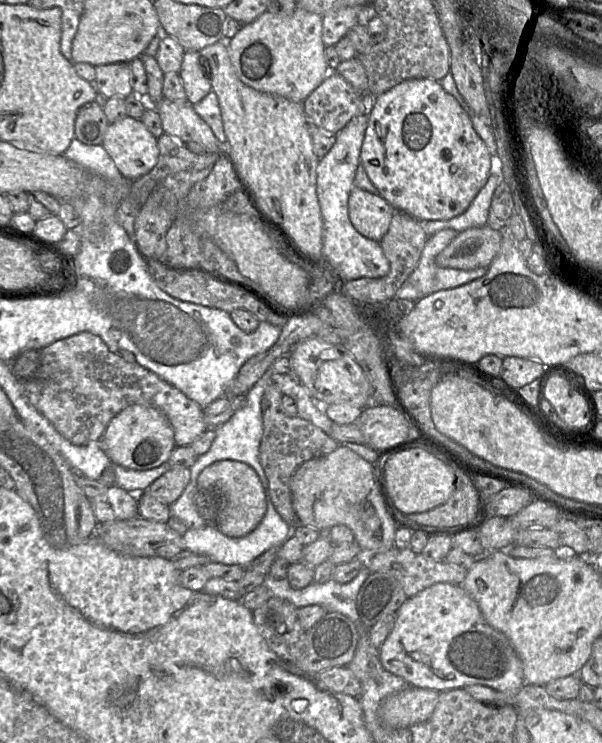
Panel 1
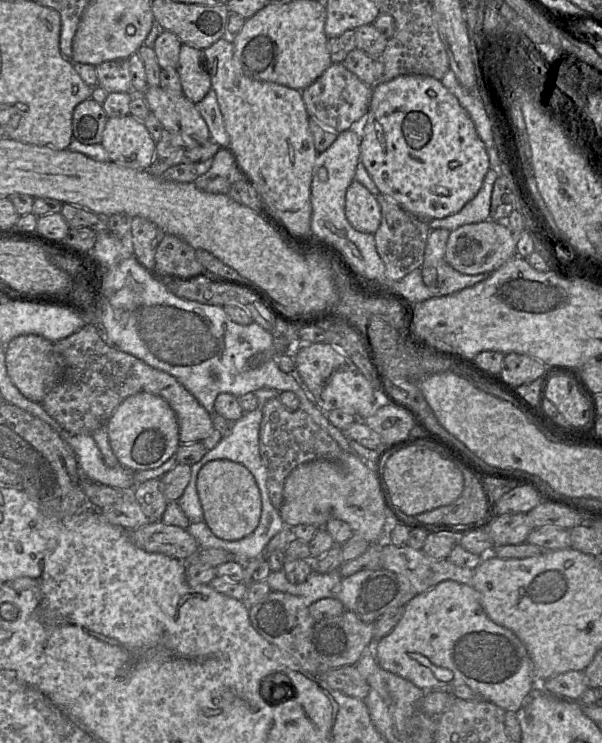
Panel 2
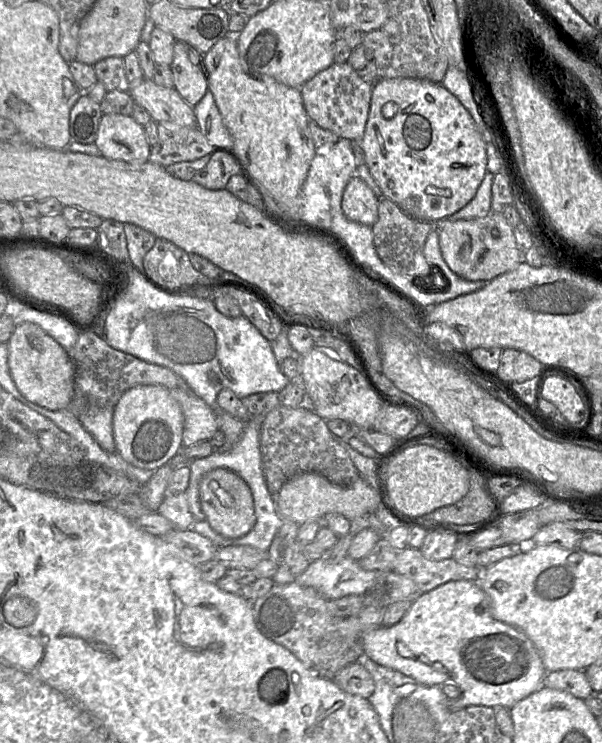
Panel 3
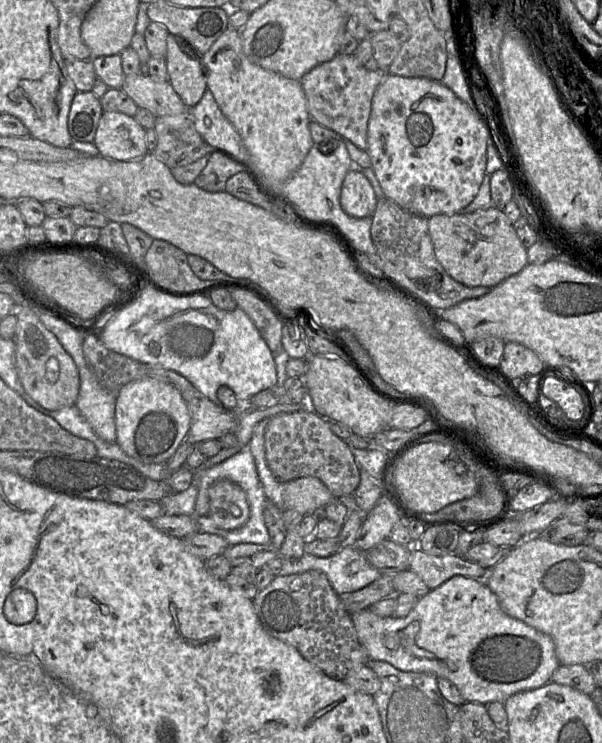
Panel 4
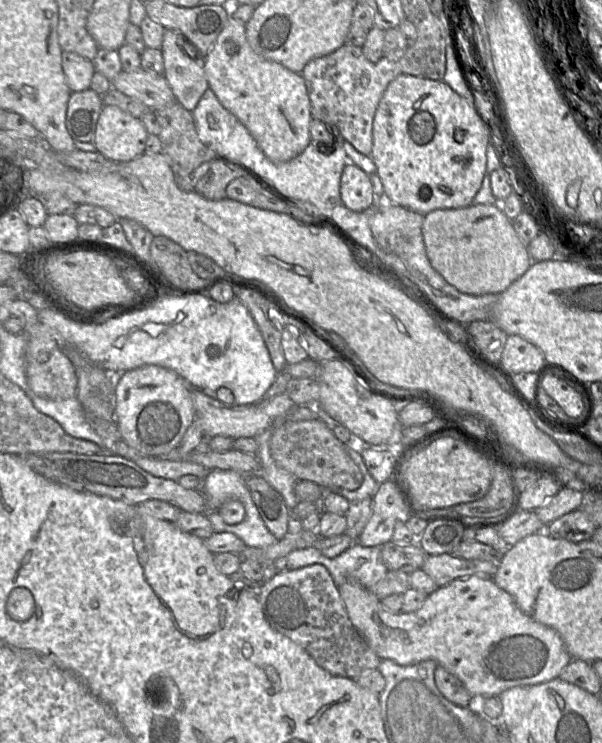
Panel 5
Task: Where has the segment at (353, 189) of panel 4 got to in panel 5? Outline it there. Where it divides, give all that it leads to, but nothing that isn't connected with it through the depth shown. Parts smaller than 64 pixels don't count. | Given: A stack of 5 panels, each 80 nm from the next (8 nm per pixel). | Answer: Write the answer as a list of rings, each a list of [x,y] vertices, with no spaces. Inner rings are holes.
[[[348,163],[340,179],[340,197],[343,204],[355,212],[363,212],[374,201],[370,176],[353,163]]]

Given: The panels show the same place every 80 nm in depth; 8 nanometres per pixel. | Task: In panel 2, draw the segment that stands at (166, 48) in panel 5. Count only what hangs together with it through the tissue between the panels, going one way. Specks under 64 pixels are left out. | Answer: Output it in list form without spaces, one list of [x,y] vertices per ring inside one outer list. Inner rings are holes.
[[[182,44],[176,70],[183,95],[194,104],[200,102],[211,89],[210,76],[203,62],[203,51]]]

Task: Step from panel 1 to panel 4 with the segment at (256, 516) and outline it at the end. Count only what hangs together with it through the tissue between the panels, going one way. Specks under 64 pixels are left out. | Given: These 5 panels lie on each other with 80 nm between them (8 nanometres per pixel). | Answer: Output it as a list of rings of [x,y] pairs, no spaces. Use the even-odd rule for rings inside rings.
[[[222,479],[208,490],[208,515],[224,530],[242,527],[249,519],[250,507],[245,491],[236,483]]]

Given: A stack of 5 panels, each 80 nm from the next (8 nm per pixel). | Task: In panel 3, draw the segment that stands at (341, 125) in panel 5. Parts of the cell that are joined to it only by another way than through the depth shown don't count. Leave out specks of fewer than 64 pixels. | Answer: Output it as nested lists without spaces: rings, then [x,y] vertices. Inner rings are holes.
[[[348,63],[332,64],[306,82],[300,92],[310,121],[339,138],[360,143],[367,124],[373,85],[365,82]]]

